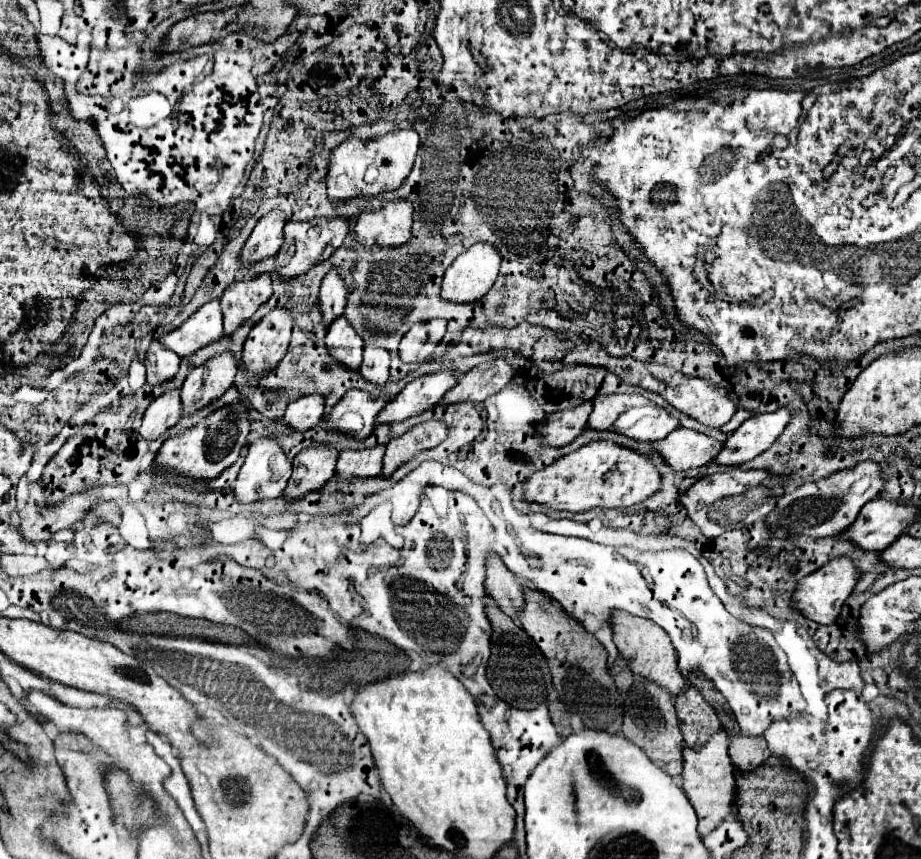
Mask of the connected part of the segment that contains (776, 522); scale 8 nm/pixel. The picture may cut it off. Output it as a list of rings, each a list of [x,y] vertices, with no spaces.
[[[865,460],[853,468],[833,472],[827,478],[801,484],[793,492],[787,492],[777,502],[777,512],[769,514],[765,522],[769,524],[771,532],[777,538],[785,538],[789,534],[791,536],[807,534],[813,538],[835,536],[835,534],[841,534],[843,530],[847,530],[849,524],[855,522],[861,508],[869,500],[875,500],[879,496],[879,492],[883,490],[883,486],[885,486],[883,468],[873,460]]]

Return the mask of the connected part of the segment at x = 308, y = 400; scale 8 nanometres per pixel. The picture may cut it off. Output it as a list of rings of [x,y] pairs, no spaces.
[[[307,394],[301,400],[293,400],[285,410],[285,422],[295,430],[309,430],[317,426],[323,416],[325,398],[321,394]]]

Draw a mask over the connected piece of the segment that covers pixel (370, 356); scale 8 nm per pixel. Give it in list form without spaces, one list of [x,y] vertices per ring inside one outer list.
[[[365,344],[363,348],[363,364],[359,372],[375,384],[385,384],[389,380],[389,364],[391,364],[391,354],[385,348],[369,348]]]

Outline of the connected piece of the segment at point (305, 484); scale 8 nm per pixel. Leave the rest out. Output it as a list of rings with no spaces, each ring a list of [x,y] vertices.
[[[313,442],[309,448],[303,448],[295,460],[293,460],[293,474],[289,478],[289,484],[285,488],[285,498],[293,500],[293,498],[301,498],[305,496],[309,490],[317,490],[321,488],[329,478],[335,476],[335,466],[337,466],[337,456],[339,450],[327,442]]]

